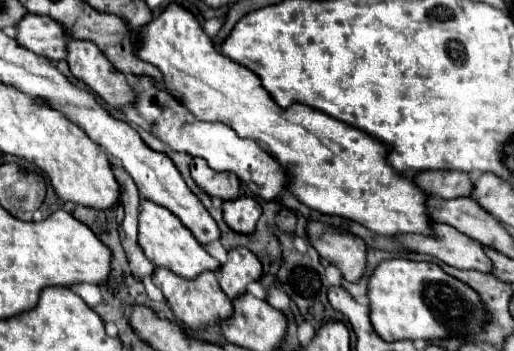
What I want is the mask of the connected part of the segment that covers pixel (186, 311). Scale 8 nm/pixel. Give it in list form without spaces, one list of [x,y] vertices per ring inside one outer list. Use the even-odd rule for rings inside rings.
[[[154,268],[152,272],[152,282],[162,290],[164,298],[168,300],[174,316],[186,324],[188,328],[204,328],[206,324],[218,324],[220,320],[226,320],[232,312],[232,302],[230,298],[222,292],[218,286],[216,274],[214,272],[202,272],[196,278],[188,280],[178,274],[174,274],[168,268]]]

